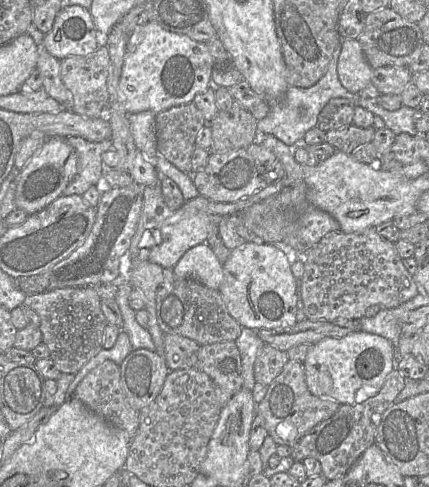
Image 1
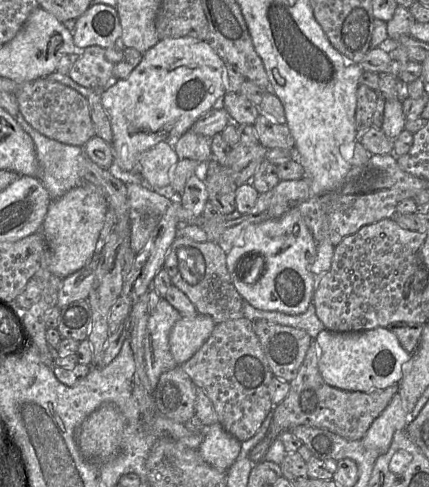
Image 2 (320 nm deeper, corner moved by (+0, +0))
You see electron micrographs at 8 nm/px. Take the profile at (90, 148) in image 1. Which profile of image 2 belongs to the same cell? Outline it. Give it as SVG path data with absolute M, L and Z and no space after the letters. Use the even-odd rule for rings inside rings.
M19 112L16 115L15 120L22 127L22 129L27 134L29 134L29 136L32 138L34 142L37 160L40 166L40 175L34 177L37 177L42 181L42 183L44 184L44 186L46 187L46 189L50 194L51 200L57 200L71 189L85 184L85 182L83 181L83 148L82 147L64 144L59 141L45 137L41 133L33 129Z

